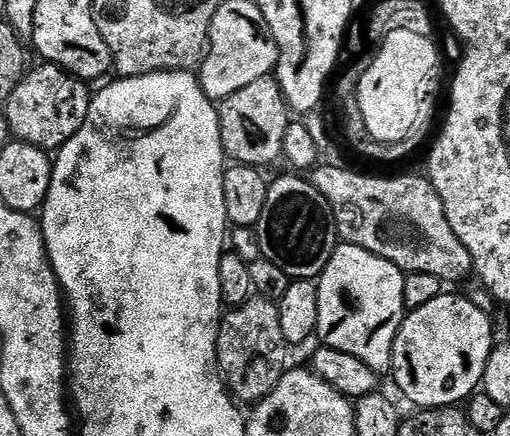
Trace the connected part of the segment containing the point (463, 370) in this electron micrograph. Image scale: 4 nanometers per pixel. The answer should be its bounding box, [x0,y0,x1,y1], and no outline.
[390,292,493,408]

